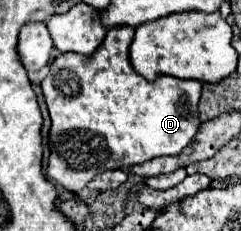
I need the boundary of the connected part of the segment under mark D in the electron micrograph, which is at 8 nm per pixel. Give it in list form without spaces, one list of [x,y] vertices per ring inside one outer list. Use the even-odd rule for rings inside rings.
[[[112,27],[104,41],[92,55],[62,53],[50,63],[50,71],[42,81],[42,91],[52,119],[50,129],[50,159],[48,177],[60,183],[66,191],[80,191],[98,173],[110,169],[128,169],[132,165],[150,161],[162,155],[178,155],[196,135],[198,121],[198,99],[202,85],[198,81],[182,81],[176,77],[162,75],[154,83],[148,83],[134,71],[128,59],[128,47],[134,29]]]

